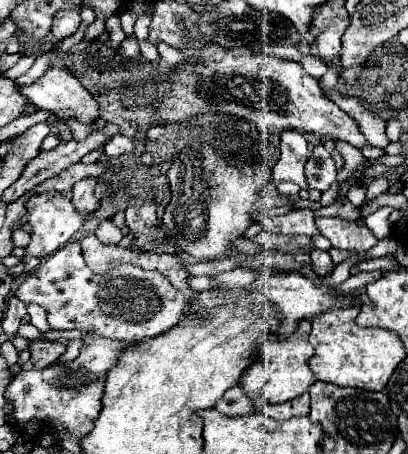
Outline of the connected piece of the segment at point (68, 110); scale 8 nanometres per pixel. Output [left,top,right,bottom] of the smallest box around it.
[20,68,98,142]

